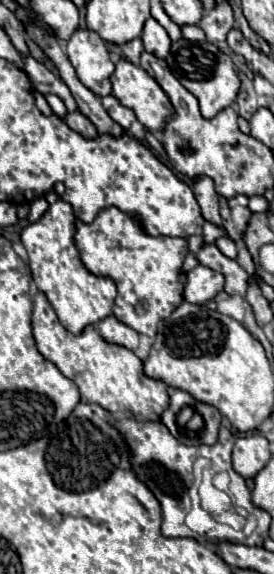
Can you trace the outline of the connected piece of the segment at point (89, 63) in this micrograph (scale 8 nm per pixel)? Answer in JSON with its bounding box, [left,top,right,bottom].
[66,28,114,96]

